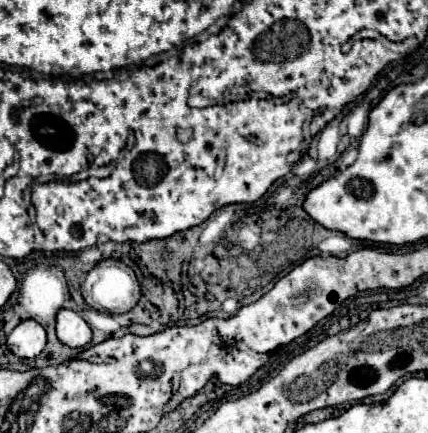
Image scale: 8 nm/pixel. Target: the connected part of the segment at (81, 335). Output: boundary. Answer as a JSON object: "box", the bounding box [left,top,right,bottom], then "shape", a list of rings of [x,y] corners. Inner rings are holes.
{"box":[56,309,92,349],"shape":[[[62,309],[58,313],[58,323],[56,323],[56,335],[58,339],[74,349],[82,349],[90,343],[92,339],[92,329],[88,323],[72,309]]]}

